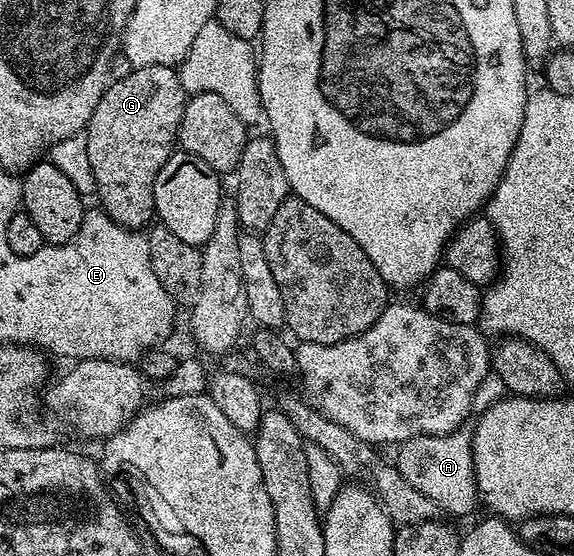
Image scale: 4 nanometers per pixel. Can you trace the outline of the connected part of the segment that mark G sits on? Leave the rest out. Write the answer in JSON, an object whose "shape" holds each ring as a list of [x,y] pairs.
{"shape":[[[169,65],[132,68],[131,73],[125,75],[125,79],[111,81],[101,95],[101,103],[97,103],[85,130],[89,147],[89,167],[93,167],[95,193],[100,201],[98,204],[103,212],[121,227],[142,230],[152,224],[155,217],[155,180],[161,167],[165,167],[176,148],[181,115],[188,100],[189,94],[181,87],[178,72]]]}

